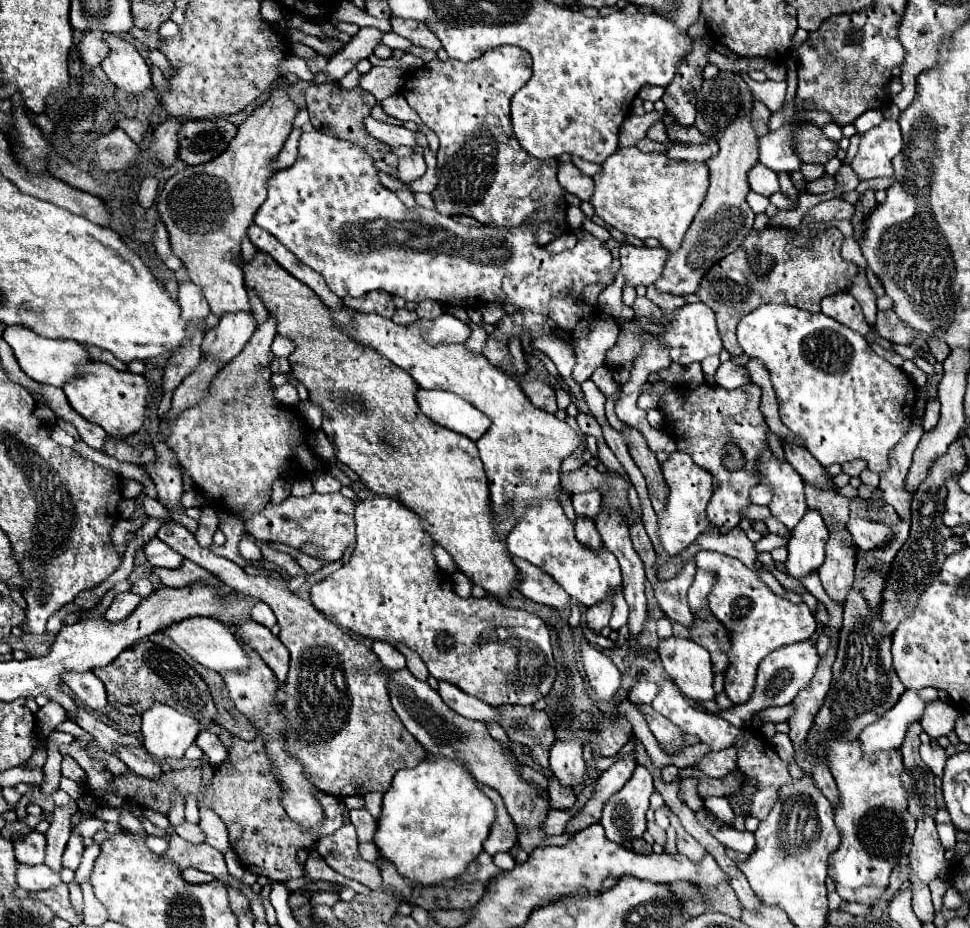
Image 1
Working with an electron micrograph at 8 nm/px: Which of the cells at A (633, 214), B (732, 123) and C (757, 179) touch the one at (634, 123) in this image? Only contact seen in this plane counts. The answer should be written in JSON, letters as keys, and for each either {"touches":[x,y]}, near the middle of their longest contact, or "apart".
{"A":{"touches":[627,147]},"B":"apart","C":"apart"}

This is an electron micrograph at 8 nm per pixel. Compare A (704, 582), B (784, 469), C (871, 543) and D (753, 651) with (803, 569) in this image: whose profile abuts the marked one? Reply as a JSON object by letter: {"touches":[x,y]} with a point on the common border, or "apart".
{"A":"apart","B":{"touches":[799,519]},"C":"apart","D":"apart"}

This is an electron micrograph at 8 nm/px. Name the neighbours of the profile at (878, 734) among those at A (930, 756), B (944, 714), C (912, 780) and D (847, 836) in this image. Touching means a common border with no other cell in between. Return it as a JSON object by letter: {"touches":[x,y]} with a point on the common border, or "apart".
{"A":"apart","B":{"touches":[922,712]},"C":{"touches":[906,730]},"D":{"touches":[873,752]}}

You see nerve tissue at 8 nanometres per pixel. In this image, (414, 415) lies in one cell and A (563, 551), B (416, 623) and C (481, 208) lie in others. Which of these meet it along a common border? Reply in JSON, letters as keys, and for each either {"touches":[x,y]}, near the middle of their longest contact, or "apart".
{"A":{"touches":[507,547]},"B":{"touches":[411,512]},"C":"apart"}

